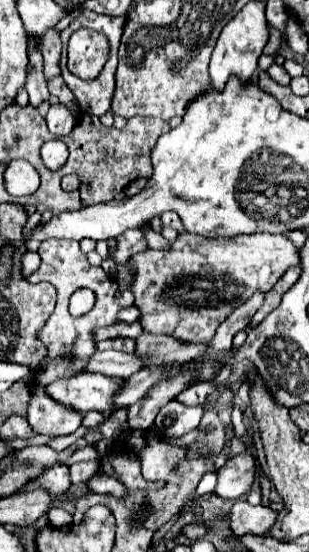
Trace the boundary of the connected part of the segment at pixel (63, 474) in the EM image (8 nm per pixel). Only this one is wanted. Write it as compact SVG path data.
M57 463L55 467L51 467L51 471L49 471L47 477L37 479L37 483L31 483L31 487L25 487L25 489L35 489L35 487L47 487L49 491L55 491L55 493L67 491L67 489L71 487L71 481L69 481L69 467Z

